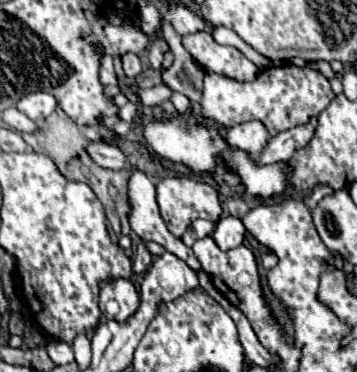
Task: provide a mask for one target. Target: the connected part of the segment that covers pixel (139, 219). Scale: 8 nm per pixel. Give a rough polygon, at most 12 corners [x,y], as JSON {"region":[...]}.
{"region":[[132,169],[128,197],[132,231],[200,271],[198,259],[166,229],[156,187]]}

